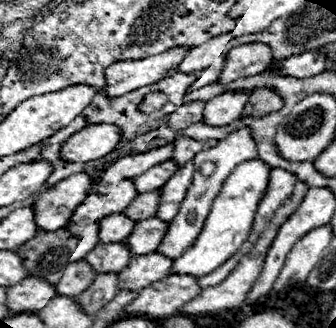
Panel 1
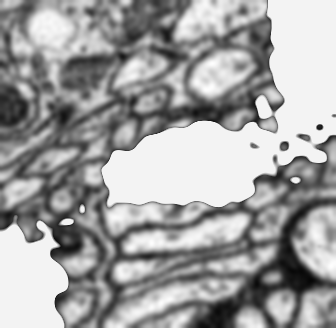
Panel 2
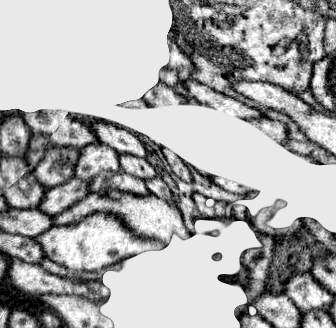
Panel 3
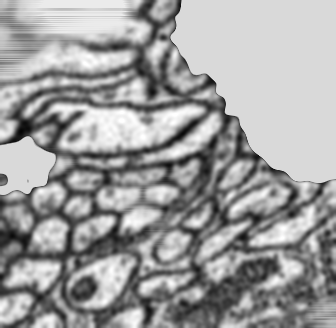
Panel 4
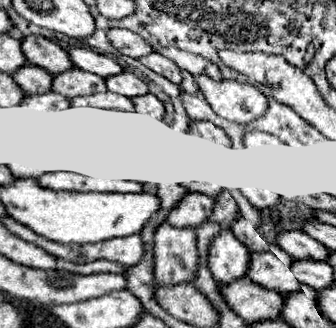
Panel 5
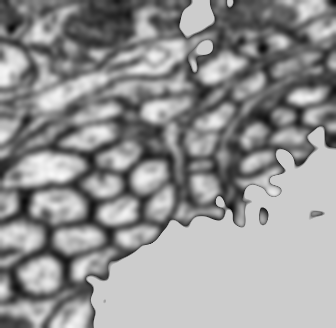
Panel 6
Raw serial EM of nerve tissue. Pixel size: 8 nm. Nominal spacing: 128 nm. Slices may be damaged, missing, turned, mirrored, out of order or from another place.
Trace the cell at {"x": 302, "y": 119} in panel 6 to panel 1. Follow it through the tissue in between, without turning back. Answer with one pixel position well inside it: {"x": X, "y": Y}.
{"x": 144, "y": 206}

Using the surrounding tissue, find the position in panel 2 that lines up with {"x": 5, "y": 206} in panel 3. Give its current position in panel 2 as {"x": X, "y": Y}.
{"x": 301, "y": 163}

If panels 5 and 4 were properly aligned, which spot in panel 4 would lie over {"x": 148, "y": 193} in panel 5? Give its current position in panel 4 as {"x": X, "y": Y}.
{"x": 182, "y": 147}

